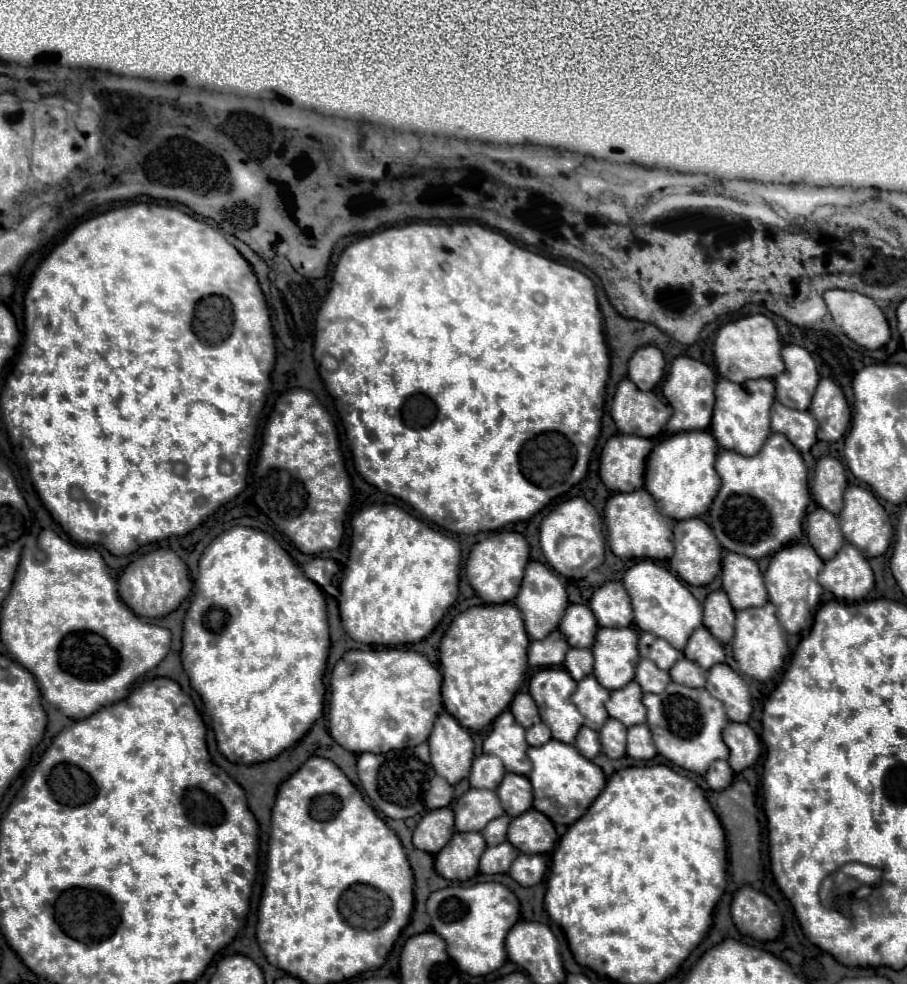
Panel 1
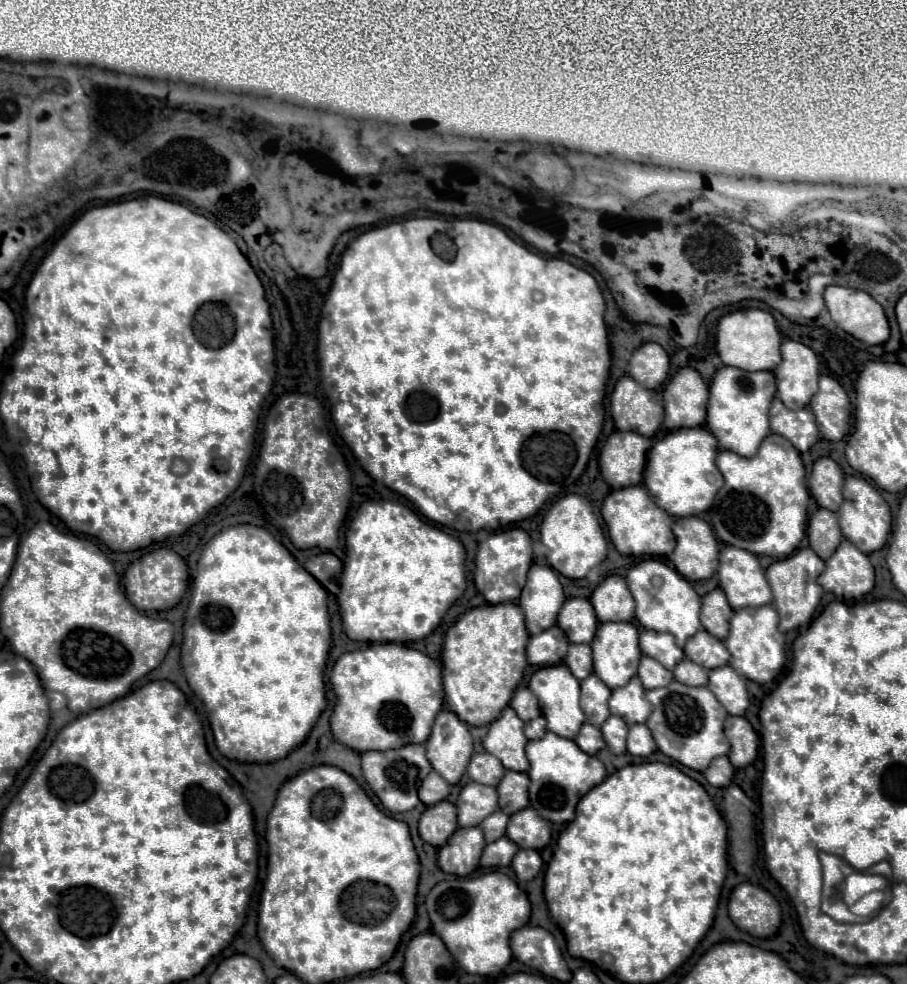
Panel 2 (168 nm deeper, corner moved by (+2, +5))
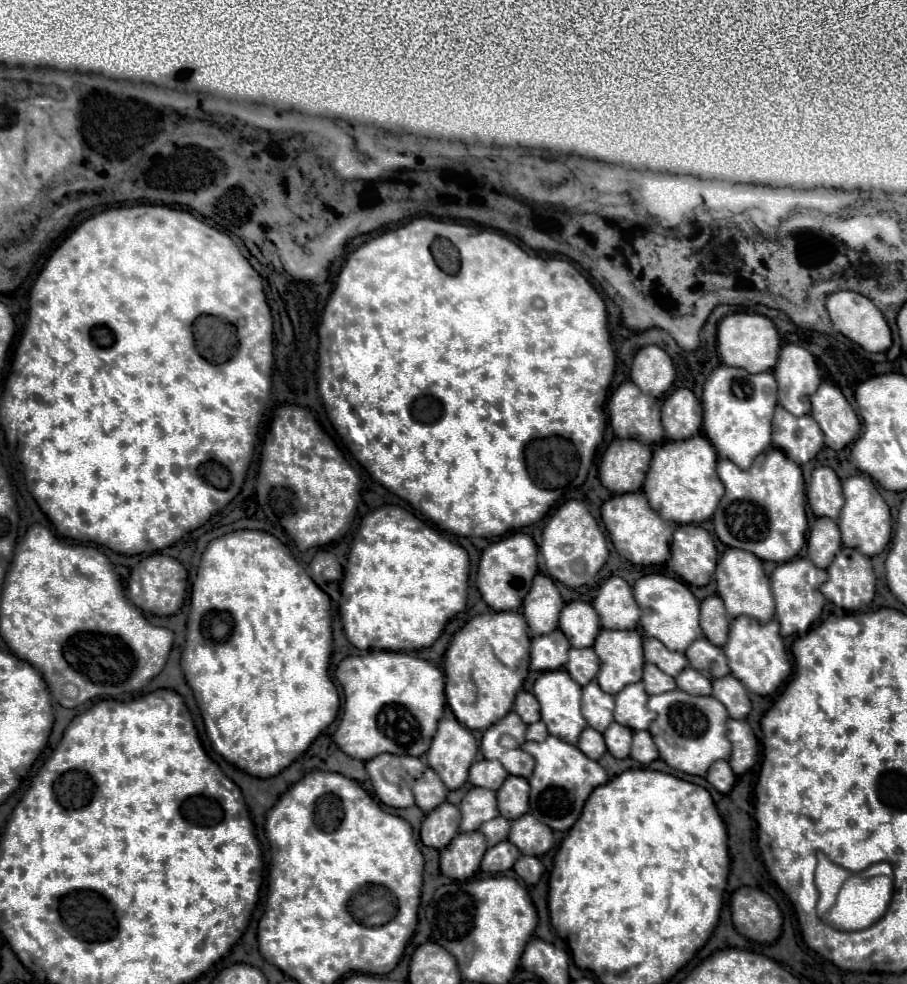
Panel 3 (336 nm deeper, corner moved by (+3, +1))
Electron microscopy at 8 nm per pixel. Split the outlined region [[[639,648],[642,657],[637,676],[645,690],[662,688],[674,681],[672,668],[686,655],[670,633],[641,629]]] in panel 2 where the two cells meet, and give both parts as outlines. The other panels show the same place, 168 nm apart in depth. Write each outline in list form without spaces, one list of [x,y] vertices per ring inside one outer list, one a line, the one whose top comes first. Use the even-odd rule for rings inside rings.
[[[641,629],[639,648],[641,648],[642,655],[653,657],[665,669],[672,670],[679,661],[686,658],[683,648],[676,645],[676,640],[670,633]]]
[[[647,655],[640,658],[637,676],[645,690],[662,688],[674,681],[672,670],[665,669],[659,661]]]

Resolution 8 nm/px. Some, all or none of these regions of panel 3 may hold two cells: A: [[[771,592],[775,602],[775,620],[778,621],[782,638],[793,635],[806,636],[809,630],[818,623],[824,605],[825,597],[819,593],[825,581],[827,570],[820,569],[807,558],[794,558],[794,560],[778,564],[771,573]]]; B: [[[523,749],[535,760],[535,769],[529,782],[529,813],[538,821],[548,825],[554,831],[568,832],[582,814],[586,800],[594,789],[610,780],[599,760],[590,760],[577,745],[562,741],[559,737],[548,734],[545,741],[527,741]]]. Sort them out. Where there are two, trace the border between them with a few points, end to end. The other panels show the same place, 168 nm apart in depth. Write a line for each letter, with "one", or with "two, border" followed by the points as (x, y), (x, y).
A: one
B: one

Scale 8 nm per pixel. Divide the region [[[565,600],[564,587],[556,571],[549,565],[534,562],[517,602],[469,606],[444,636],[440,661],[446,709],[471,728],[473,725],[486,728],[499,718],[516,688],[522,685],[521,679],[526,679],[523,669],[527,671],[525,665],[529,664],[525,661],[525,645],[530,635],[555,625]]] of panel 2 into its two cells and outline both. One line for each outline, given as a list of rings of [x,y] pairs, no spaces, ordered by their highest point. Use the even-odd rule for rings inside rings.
[[[534,562],[528,570],[526,582],[524,582],[523,589],[520,590],[520,596],[517,600],[519,607],[524,613],[527,632],[530,635],[536,635],[555,625],[565,600],[564,587],[562,587],[556,571],[551,569],[549,565]]]
[[[517,602],[469,606],[444,636],[440,661],[446,709],[471,728],[473,725],[486,728],[499,718],[516,688],[522,685],[521,679],[526,679],[523,669],[527,671],[525,665],[529,665],[525,661],[529,637],[524,613]]]

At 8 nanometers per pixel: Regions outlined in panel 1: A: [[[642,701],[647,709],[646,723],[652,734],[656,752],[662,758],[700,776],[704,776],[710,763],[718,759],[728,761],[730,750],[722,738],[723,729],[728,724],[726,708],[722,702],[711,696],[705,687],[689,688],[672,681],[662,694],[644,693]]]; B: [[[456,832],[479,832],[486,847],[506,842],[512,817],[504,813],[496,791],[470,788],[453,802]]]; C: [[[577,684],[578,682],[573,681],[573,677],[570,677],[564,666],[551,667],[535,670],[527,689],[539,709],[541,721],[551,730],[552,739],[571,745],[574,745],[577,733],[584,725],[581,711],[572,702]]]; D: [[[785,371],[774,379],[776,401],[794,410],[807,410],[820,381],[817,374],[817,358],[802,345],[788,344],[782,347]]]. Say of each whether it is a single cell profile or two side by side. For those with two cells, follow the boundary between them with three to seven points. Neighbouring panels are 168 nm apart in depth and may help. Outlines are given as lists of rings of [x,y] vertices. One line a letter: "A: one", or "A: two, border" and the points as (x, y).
A: one
B: two, border (504, 813), (492, 819), (479, 832)
C: one
D: one

